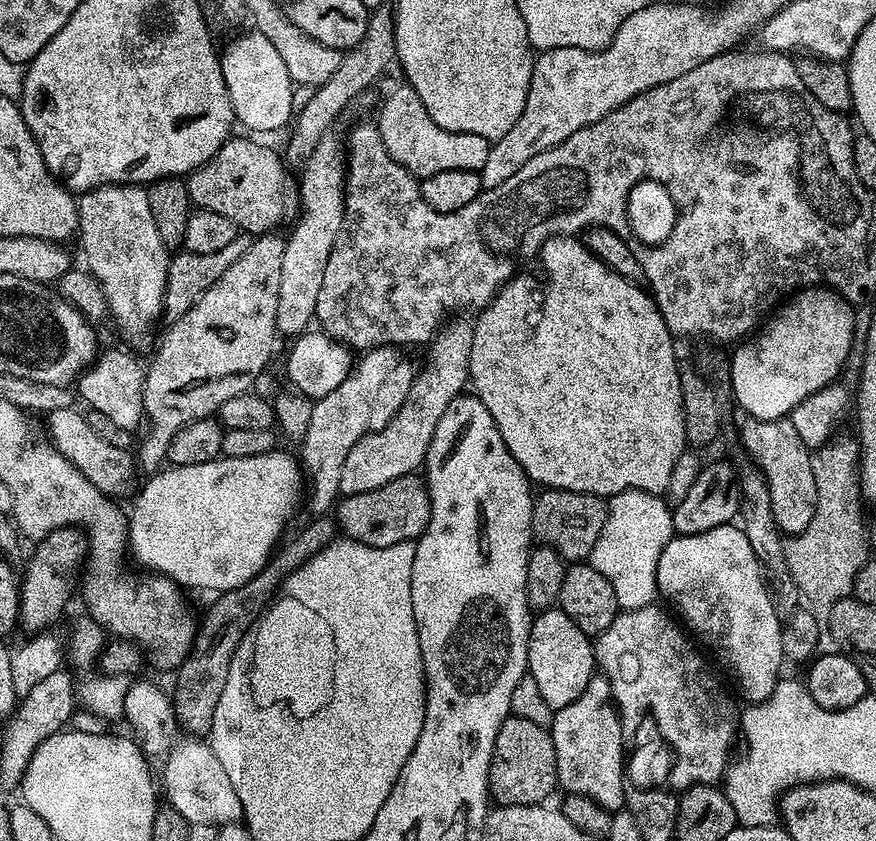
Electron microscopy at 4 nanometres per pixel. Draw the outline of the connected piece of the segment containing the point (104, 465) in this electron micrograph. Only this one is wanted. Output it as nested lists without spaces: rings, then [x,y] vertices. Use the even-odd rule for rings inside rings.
[[[71,407],[47,413],[47,439],[86,479],[94,482],[94,486],[98,486],[101,492],[113,494],[112,492],[126,487],[132,480],[133,457],[131,455],[128,457],[129,453],[125,449],[110,446],[110,442],[98,438],[98,434],[88,425],[87,415],[83,411],[81,413],[76,411],[75,407]]]

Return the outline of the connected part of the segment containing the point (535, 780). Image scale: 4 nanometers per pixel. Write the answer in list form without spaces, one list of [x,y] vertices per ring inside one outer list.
[[[510,714],[498,730],[498,738],[494,738],[494,754],[488,771],[491,799],[500,806],[544,804],[547,796],[557,788],[556,755],[551,731]]]

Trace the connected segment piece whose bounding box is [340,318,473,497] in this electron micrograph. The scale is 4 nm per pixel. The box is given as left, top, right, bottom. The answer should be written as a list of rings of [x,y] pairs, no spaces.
[[[464,318],[457,320],[460,320],[457,324],[449,323],[441,328],[436,339],[427,345],[428,361],[425,362],[424,368],[422,364],[422,370],[417,371],[416,379],[404,399],[404,405],[393,414],[392,421],[382,430],[368,432],[361,440],[354,442],[354,446],[350,446],[350,454],[346,454],[346,462],[342,462],[340,471],[341,497],[366,494],[366,490],[378,490],[378,486],[386,486],[386,482],[394,482],[394,478],[413,475],[417,471],[416,467],[424,464],[424,456],[428,452],[430,438],[434,438],[434,426],[438,426],[438,418],[446,414],[446,406],[450,406],[450,402],[454,402],[454,398],[461,395],[469,383],[473,325],[469,321],[467,324]]]

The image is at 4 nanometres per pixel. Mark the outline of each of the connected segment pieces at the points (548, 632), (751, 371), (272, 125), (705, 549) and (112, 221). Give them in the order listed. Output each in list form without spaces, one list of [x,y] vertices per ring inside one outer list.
[[[553,606],[539,613],[528,631],[528,670],[527,675],[538,682],[542,698],[553,708],[570,706],[586,690],[590,678],[597,671],[596,653],[593,641],[569,616]]]
[[[823,286],[805,287],[791,298],[785,299],[775,309],[771,319],[755,335],[745,339],[737,347],[741,348],[732,356],[732,364],[730,363],[732,396],[740,403],[741,410],[748,412],[744,414],[753,420],[783,420],[803,400],[810,398],[818,390],[835,385],[844,363],[848,360],[848,355],[852,352],[852,335],[856,332],[856,320],[852,317],[852,312],[854,312],[853,305],[831,288]]]
[[[249,30],[245,36],[239,36],[231,41],[233,44],[225,52],[223,49],[220,56],[233,117],[239,123],[241,120],[252,132],[276,132],[284,127],[287,129],[294,116],[294,104],[292,108],[294,85],[290,74],[286,74],[282,57],[266,39],[266,34]]]
[[[731,522],[693,536],[673,535],[672,541],[662,550],[662,558],[658,558],[656,587],[661,597],[676,604],[677,610],[684,615],[683,623],[693,633],[696,631],[728,663],[729,670],[740,683],[745,701],[760,704],[770,698],[774,686],[782,679],[780,664],[785,663],[780,619],[760,561],[756,559],[743,527]]]
[[[104,184],[101,188],[91,188],[88,192],[81,192],[78,196],[78,211],[80,213],[80,227],[78,229],[78,241],[84,247],[84,260],[87,271],[91,272],[94,279],[100,284],[102,294],[108,303],[110,320],[113,320],[128,336],[140,336],[152,328],[156,319],[161,319],[164,311],[164,291],[166,290],[166,278],[168,277],[169,249],[165,248],[162,238],[158,238],[158,226],[154,226],[154,218],[150,215],[150,202],[148,193],[143,187],[135,184]]]

